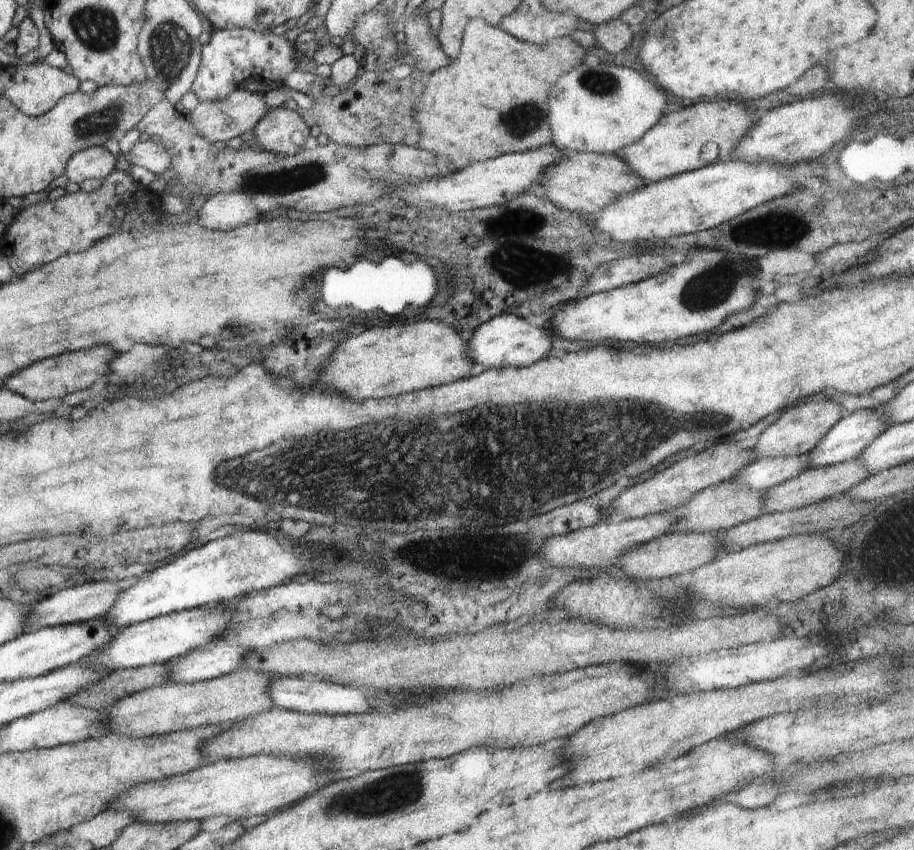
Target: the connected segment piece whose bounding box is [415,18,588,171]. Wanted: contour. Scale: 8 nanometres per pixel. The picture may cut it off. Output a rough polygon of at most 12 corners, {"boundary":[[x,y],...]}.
{"boundary":[[469,20],[415,110],[450,170],[552,144],[546,94],[584,62]]}

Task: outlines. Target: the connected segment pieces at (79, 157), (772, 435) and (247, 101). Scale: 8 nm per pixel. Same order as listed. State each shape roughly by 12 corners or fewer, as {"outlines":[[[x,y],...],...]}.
{"outlines":[[[104,146],[73,154],[66,175],[80,184],[105,179],[116,157]],[[833,399],[784,410],[758,457],[808,455],[842,418]],[[245,89],[200,101],[190,120],[200,136],[224,144],[253,130],[268,112]]]}

